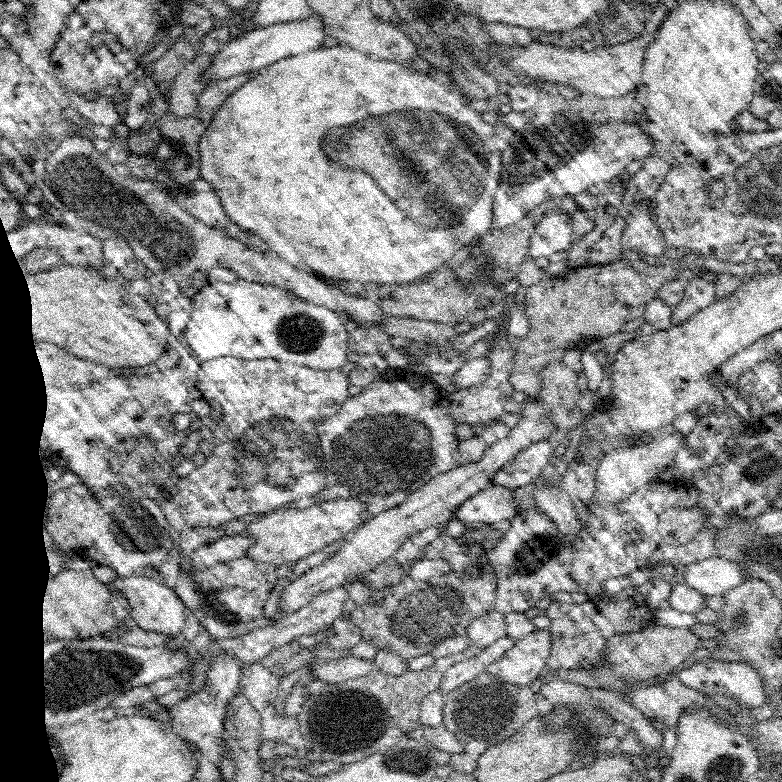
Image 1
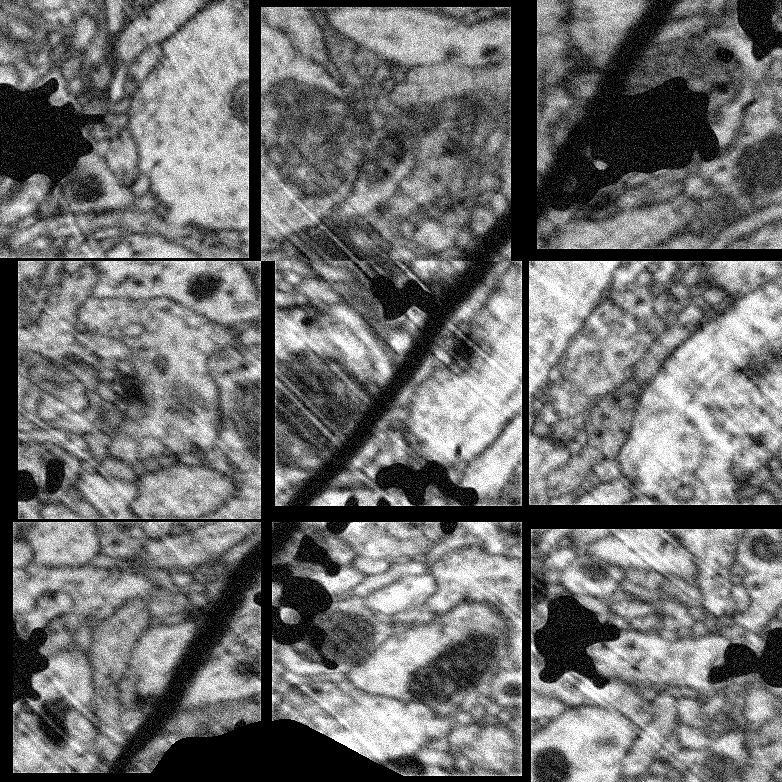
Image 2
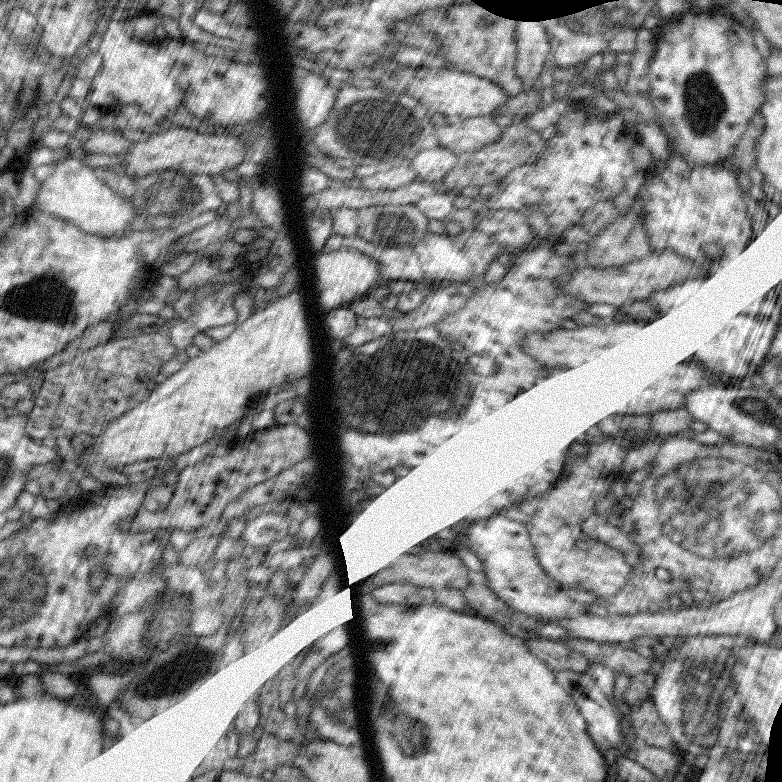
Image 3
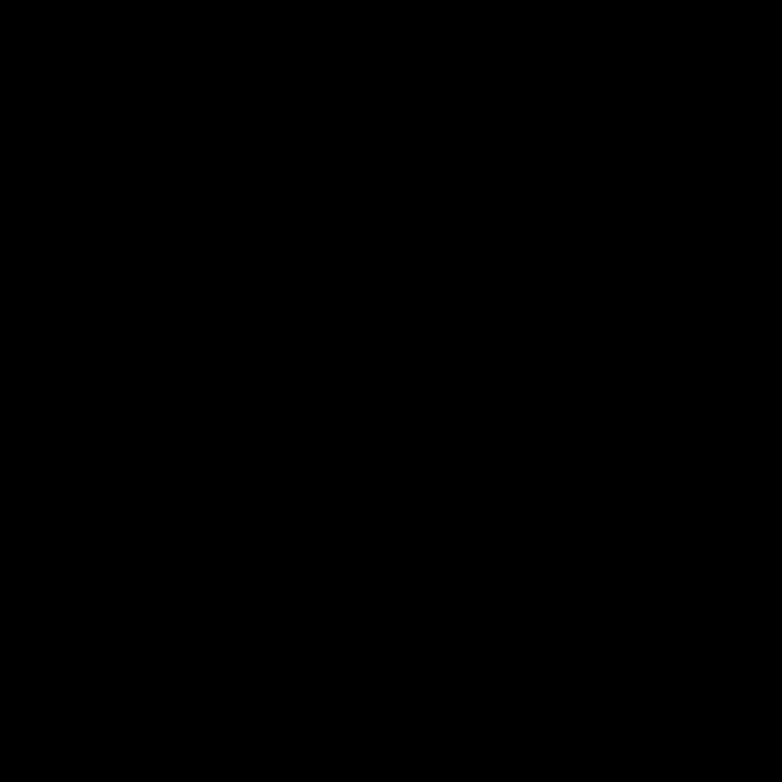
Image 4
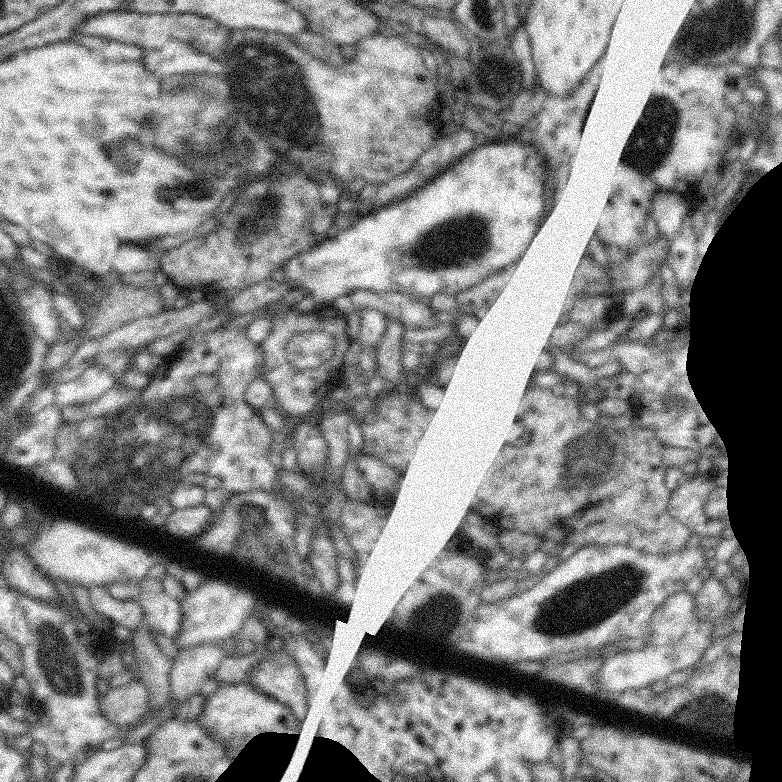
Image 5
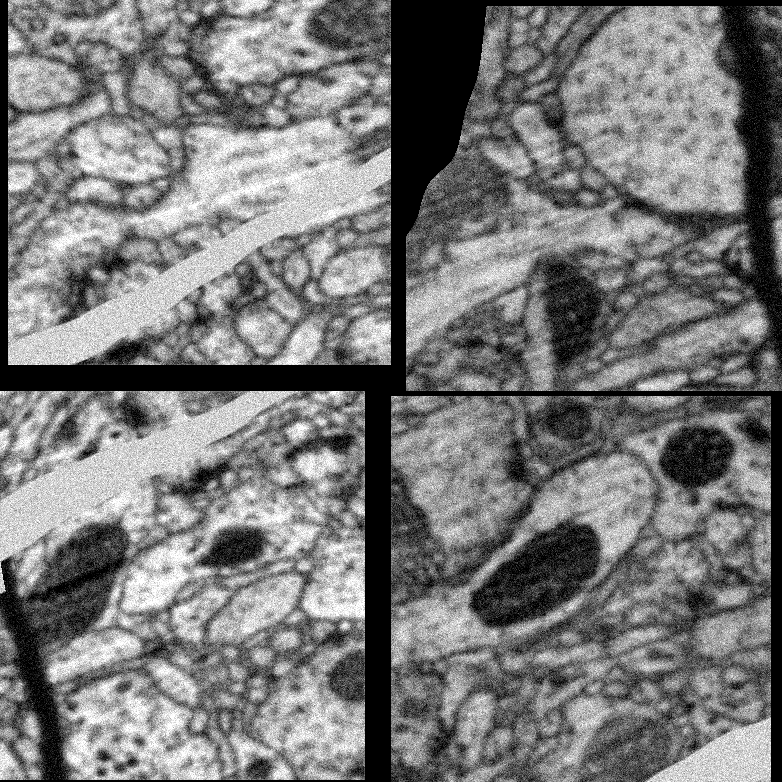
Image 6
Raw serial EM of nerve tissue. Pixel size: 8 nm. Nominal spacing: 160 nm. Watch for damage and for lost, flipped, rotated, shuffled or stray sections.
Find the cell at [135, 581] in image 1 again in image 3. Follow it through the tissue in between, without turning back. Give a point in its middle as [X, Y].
[732, 344]

